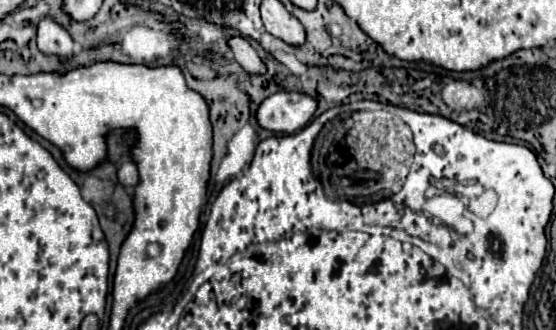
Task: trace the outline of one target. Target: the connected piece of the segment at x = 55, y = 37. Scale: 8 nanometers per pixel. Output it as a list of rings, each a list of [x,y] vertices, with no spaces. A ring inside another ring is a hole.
[[[46,16],[38,24],[38,48],[44,54],[70,56],[72,48],[74,48],[74,40],[62,24],[58,24],[54,18]]]

